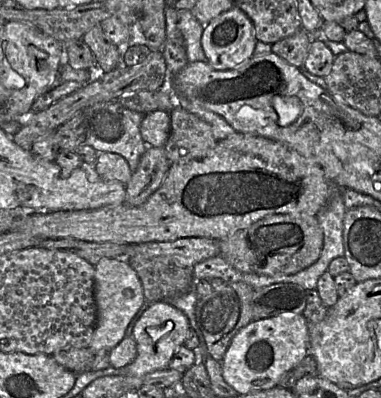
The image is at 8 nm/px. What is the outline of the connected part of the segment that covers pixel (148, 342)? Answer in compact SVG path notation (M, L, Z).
M166 301L150 303L137 321L133 338L137 344L137 357L127 367L126 375L140 377L148 373L167 369L177 350L184 345L191 330L186 314Z

